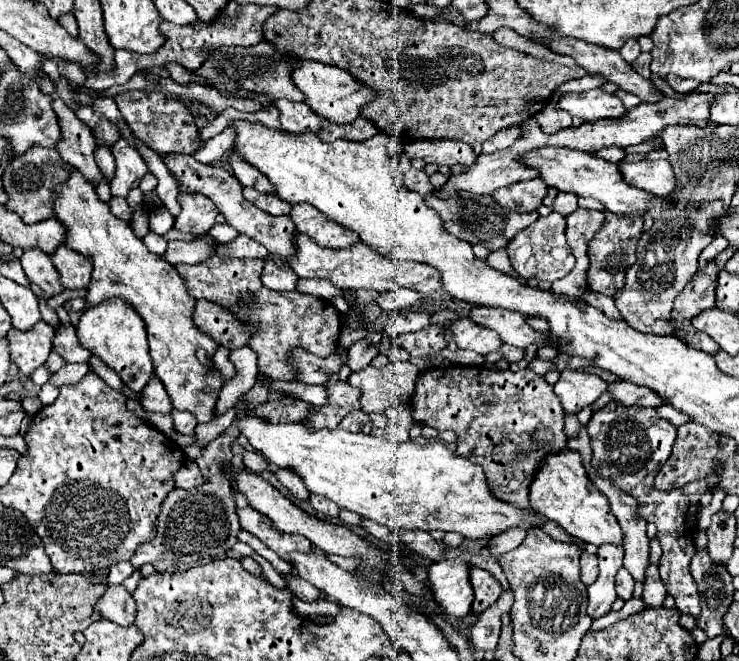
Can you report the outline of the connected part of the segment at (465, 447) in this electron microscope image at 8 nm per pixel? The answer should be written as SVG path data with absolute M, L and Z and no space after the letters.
M437 365L423 375L431 377L431 381L419 379L415 383L415 391L411 395L411 417L417 423L429 425L437 431L455 431L457 453L483 467L491 493L511 505L529 507L529 485L539 471L539 465L543 465L547 455L559 453L567 447L567 435L563 431L565 411L559 403L559 397L553 393L553 387L529 367L513 373L491 371L487 367Z

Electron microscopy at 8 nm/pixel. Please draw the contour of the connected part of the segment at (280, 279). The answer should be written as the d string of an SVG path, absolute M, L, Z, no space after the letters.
M265 259L265 267L261 273L261 283L267 289L273 291L295 291L295 283L297 283L297 275L295 271L291 271L291 267L283 267L283 263L275 263L275 259Z

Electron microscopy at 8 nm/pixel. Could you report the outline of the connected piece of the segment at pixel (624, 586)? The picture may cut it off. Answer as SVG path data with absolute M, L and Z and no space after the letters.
M621 569L621 571L617 573L615 587L617 587L617 595L619 595L623 601L627 601L627 599L633 597L633 585L635 585L633 577L631 577L625 569Z

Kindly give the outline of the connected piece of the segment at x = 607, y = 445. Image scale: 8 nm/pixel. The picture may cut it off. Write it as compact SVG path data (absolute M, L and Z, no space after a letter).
M607 403L603 409L595 411L593 417L589 419L587 423L587 431L589 431L589 437L591 437L591 447L593 447L593 467L595 471L603 477L603 479L609 479L611 483L615 483L619 489L623 489L625 493L629 495L635 495L635 499L639 501L639 515L649 521L649 523L655 523L657 525L657 539L661 543L661 549L663 549L663 557L661 557L661 565L659 565L659 571L661 571L661 581L665 583L665 589L667 593L675 599L675 607L685 613L685 615L691 615L691 617L697 617L699 611L701 611L701 605L699 605L699 591L697 591L697 585L691 577L691 571L689 571L689 563L691 563L691 557L695 555L695 535L697 535L697 513L699 513L699 497L709 491L713 487L713 483L717 483L719 475L709 475L707 479L701 479L687 484L681 489L671 489L671 491L657 491L653 487L653 481L655 481L655 475L659 473L659 469L663 467L663 463L669 459L671 455L671 447L675 443L675 435L677 435L677 427L671 425L667 419L663 419L655 409L651 407L625 407L625 405L619 405L619 403Z

